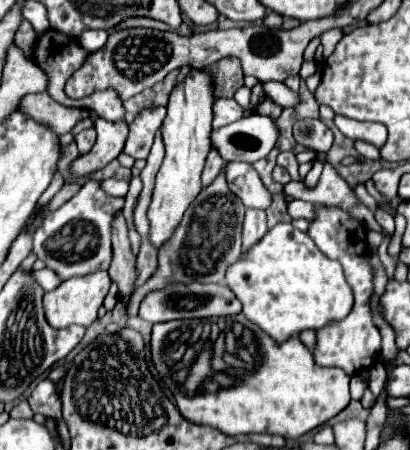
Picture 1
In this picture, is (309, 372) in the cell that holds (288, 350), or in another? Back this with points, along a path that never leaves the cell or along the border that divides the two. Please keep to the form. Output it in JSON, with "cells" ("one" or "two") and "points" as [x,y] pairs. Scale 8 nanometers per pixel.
{"cells":"one","points":[[307,363]]}

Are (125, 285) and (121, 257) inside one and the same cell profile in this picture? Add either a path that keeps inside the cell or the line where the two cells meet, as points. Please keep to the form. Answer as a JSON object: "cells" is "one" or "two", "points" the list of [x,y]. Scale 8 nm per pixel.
{"cells":"one","points":[[126,271]]}

